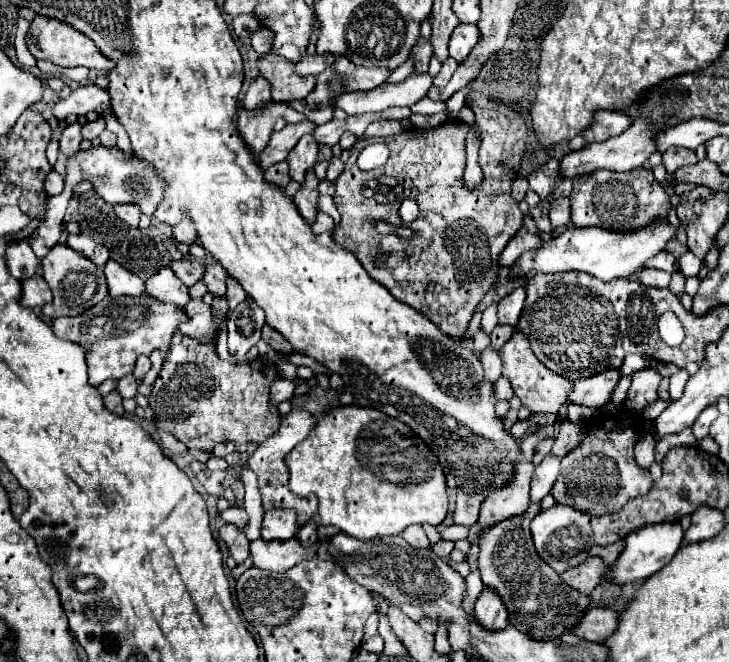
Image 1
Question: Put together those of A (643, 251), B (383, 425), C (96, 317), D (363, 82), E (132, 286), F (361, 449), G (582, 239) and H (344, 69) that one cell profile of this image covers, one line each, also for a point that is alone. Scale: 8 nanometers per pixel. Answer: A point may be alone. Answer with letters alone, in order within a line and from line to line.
A G
B F
C
D H
E

